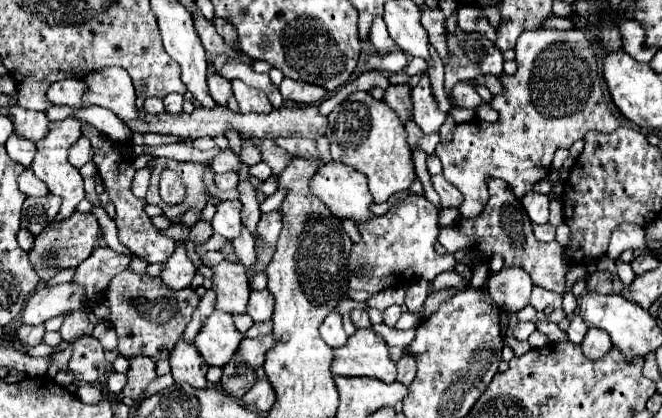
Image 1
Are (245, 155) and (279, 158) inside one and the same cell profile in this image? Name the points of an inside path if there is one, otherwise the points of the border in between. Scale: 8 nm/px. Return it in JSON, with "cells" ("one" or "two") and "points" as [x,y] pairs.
{"cells":"two","points":[[252,142],[253,145],[258,146],[258,148],[260,148],[260,150],[262,151],[262,160]]}

